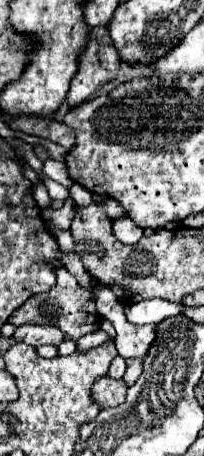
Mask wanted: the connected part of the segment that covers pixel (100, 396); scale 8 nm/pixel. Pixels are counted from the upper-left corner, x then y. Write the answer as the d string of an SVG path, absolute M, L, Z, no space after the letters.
M103 377L103 379L99 379L99 383L95 383L93 399L101 407L121 405L121 401L125 399L125 383L121 379L117 381L117 379L111 379L111 377Z

